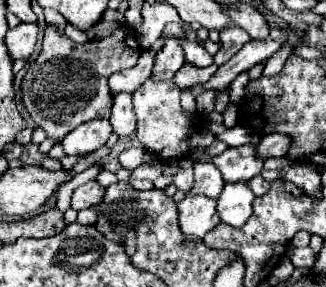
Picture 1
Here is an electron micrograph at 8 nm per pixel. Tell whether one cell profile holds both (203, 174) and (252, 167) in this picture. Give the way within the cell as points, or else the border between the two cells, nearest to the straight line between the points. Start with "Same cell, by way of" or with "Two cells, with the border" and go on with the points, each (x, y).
Two cells, with the border (195, 160), (215, 163), (216, 167), (220, 170), (221, 180), (224, 180), (225, 184)

